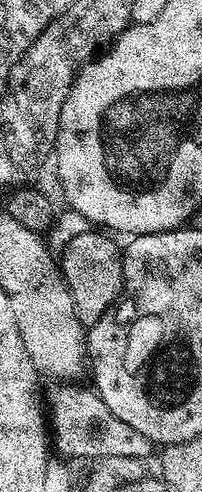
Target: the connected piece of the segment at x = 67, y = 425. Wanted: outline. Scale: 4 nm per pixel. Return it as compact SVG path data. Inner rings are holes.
M55 384L51 391L46 391L45 402L49 407L49 430L53 435L54 451L62 457L125 457L139 459L147 457L153 444L125 420L117 420L113 412L101 400L101 396L91 388L75 384Z

